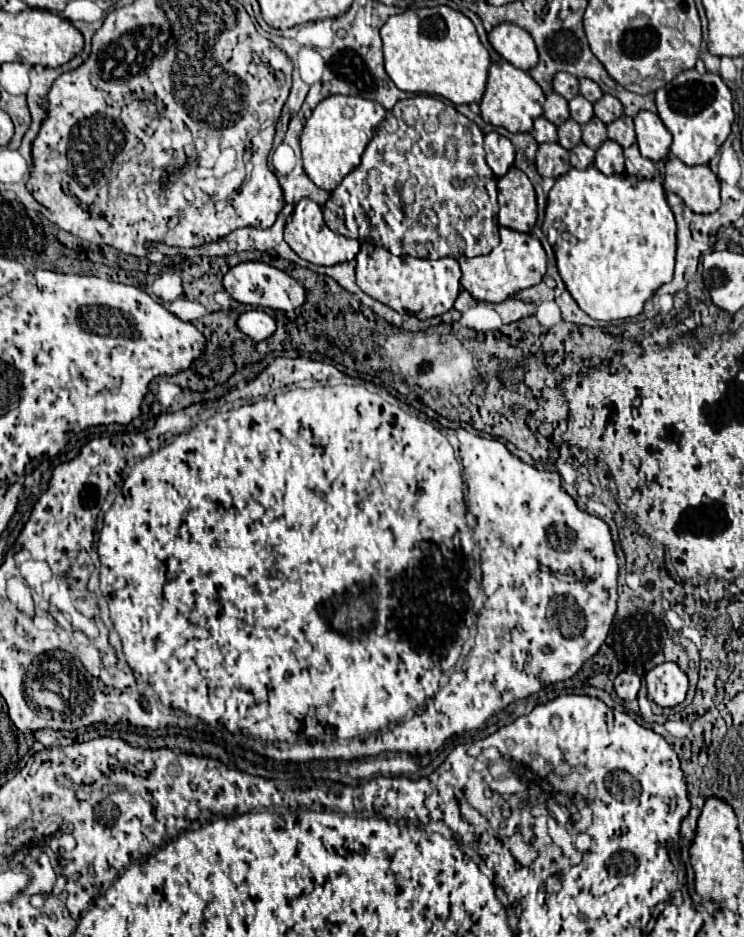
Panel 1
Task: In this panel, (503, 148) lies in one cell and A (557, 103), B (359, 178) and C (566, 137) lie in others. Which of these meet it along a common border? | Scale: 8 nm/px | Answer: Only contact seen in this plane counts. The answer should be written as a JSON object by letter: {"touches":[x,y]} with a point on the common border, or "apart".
{"A":"apart","B":{"touches":[485,157]},"C":"apart"}

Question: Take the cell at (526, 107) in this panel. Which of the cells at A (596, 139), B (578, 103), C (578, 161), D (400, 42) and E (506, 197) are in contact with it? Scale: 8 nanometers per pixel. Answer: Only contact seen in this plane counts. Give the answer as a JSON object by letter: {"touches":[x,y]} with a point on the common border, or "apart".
{"A":"apart","B":"apart","C":"apart","D":{"touches":[485,83]},"E":"apart"}

